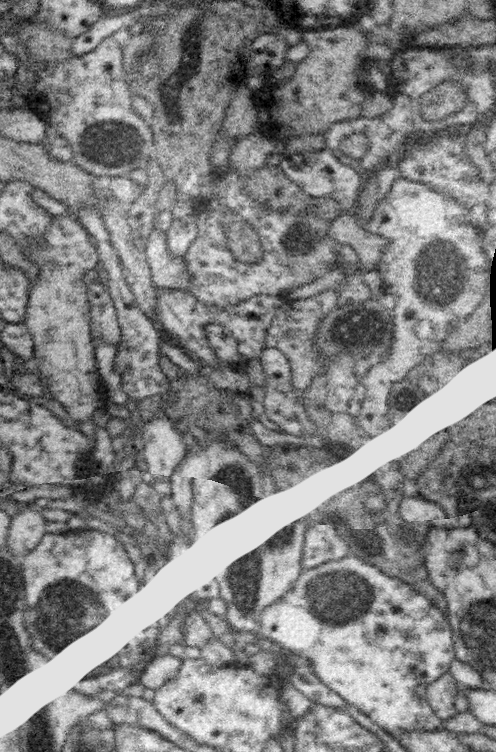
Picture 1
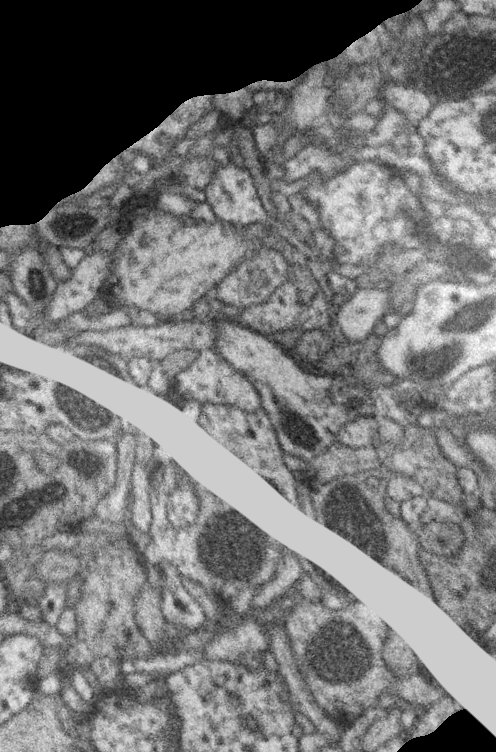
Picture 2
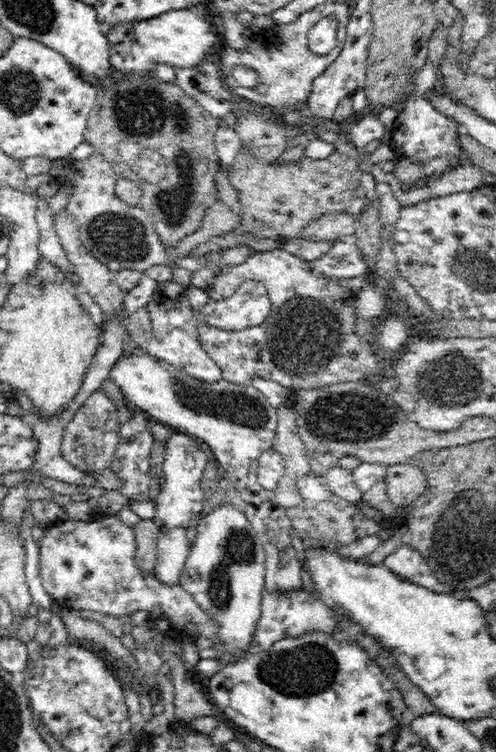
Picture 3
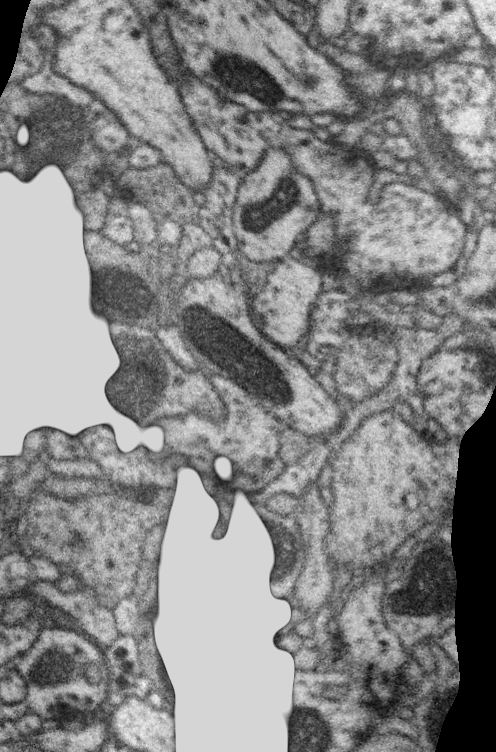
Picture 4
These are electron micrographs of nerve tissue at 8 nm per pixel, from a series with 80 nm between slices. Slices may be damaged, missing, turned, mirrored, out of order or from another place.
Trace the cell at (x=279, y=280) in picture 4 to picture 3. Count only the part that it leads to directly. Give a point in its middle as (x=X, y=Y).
(x=182, y=500)

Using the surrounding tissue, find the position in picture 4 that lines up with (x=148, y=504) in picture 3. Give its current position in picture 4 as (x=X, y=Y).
(x=326, y=285)

